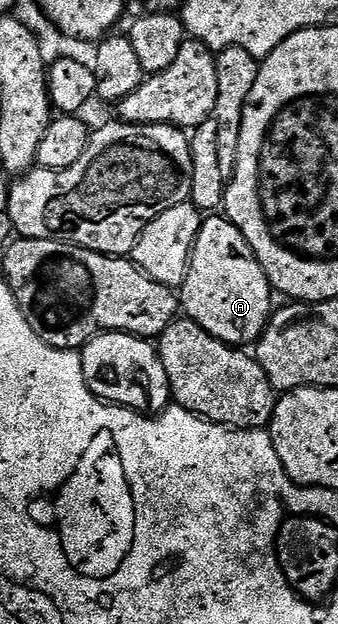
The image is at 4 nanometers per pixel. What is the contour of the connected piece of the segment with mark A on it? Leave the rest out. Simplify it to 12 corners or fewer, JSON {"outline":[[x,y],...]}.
{"outline":[[208,215],[181,308],[221,342],[251,346],[273,311],[245,234]]}

